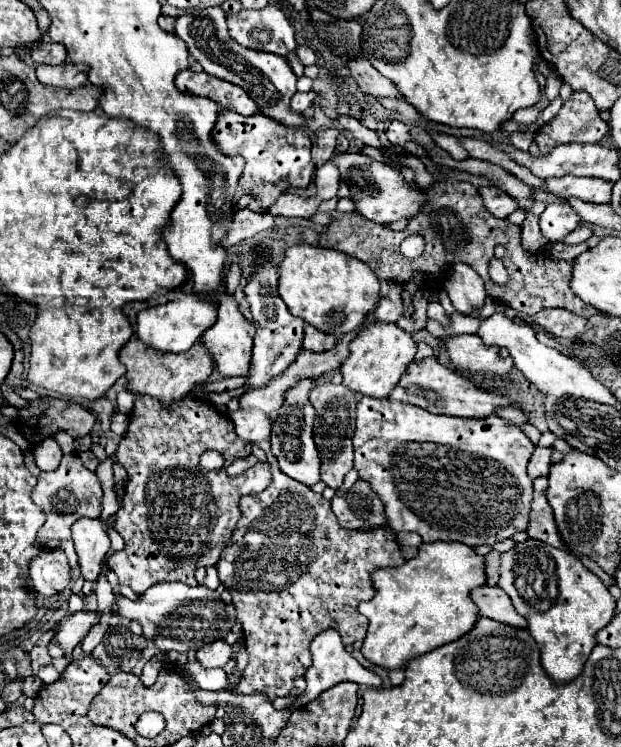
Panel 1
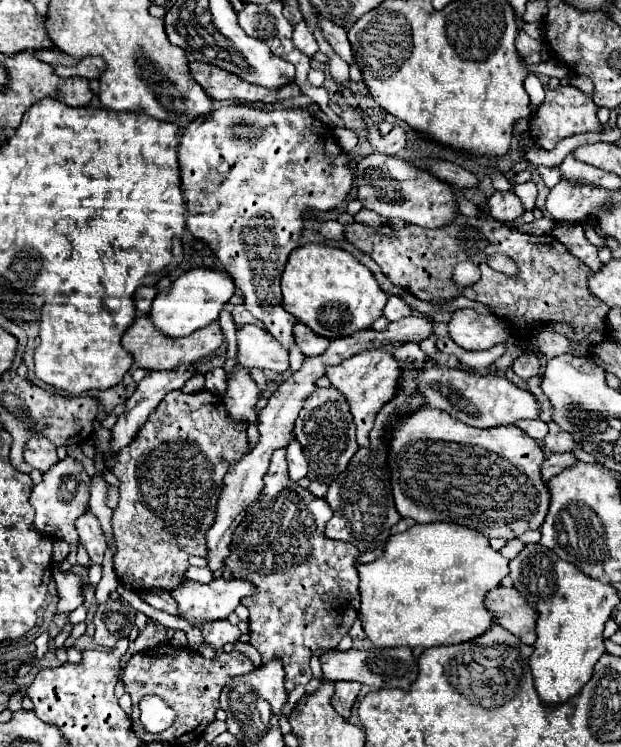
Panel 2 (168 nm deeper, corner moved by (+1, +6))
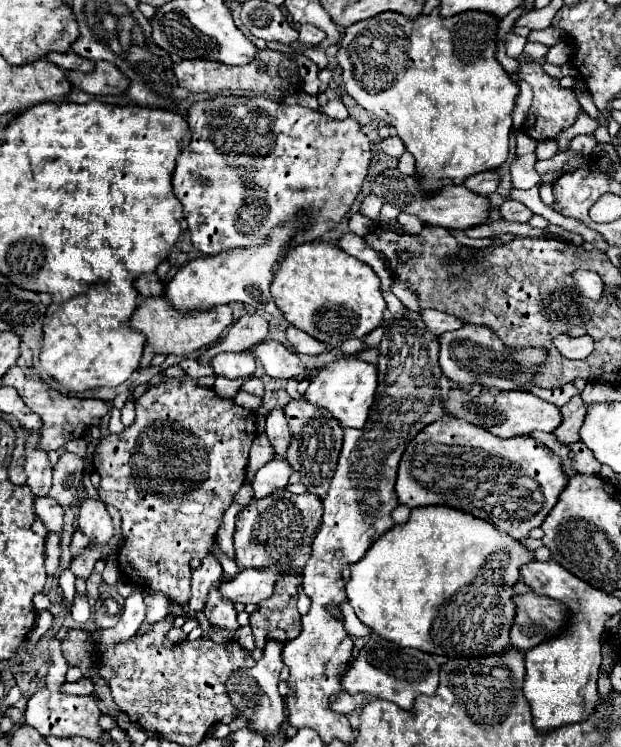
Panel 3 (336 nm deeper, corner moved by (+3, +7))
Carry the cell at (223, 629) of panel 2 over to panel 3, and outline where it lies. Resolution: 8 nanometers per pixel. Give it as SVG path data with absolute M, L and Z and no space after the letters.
M220 577L214 585L212 585L212 591L210 591L210 595L208 595L208 603L206 603L206 609L204 609L204 613L206 613L206 617L208 617L208 621L210 621L210 625L216 625L216 627L222 627L222 629L226 629L226 631L236 631L240 625L238 625L238 621L236 621L236 609L234 609L234 603L230 601L230 599L224 599L218 591L216 591L216 587L224 581L224 579L232 579L232 577Z

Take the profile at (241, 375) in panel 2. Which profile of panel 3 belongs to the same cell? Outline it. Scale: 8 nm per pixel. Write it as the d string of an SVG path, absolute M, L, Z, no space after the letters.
M248 351L240 353L220 353L214 359L210 359L210 367L218 377L228 377L228 379L240 379L256 369L256 359L248 355Z

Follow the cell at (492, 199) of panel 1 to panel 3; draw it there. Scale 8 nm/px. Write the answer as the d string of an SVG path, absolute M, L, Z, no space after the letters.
M512 199L502 203L500 213L502 213L502 217L506 221L516 221L516 223L528 223L532 219L532 215L534 215L526 205L522 205L520 201L512 201Z

